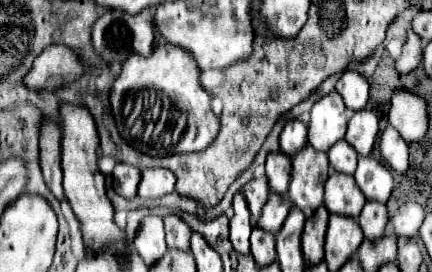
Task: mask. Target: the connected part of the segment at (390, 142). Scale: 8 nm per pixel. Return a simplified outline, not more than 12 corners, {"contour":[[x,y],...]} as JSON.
{"contour":[[392,126],[380,136],[380,154],[392,170],[408,170],[408,144]]}

